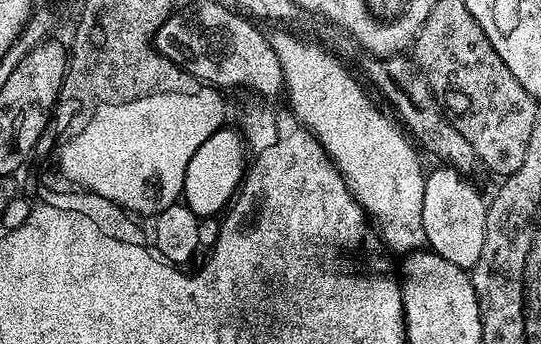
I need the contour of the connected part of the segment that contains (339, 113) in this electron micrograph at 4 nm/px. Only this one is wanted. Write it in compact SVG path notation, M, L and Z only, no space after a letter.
M296 36L293 41L286 41L286 53L282 53L280 71L286 69L285 73L290 73L290 85L284 89L284 93L285 96L290 97L290 105L294 108L295 113L293 116L298 124L305 127L322 144L324 151L338 168L338 174L346 181L346 186L350 188L352 196L362 204L362 208L372 218L373 224L380 234L381 244L391 254L398 253L397 255L421 250L426 245L426 236L424 235L424 223L420 219L416 220L416 214L421 215L424 211L426 173L420 171L414 177L419 150L415 148L411 138L403 132L399 122L389 112L386 114L378 110L379 102L377 100L374 102L362 90L363 82L361 80L358 82L337 61L337 59L339 60L337 56L334 58L322 49L313 53L313 49L312 44L306 43L304 39Z

